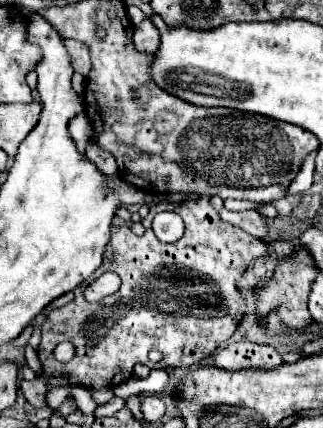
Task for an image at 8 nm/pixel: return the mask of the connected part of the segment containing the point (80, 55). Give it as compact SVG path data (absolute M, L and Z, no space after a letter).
M66 39L64 41L66 49L68 49L68 55L70 55L70 63L74 67L76 73L80 75L88 75L90 71L90 53L88 53L88 47L76 39Z

